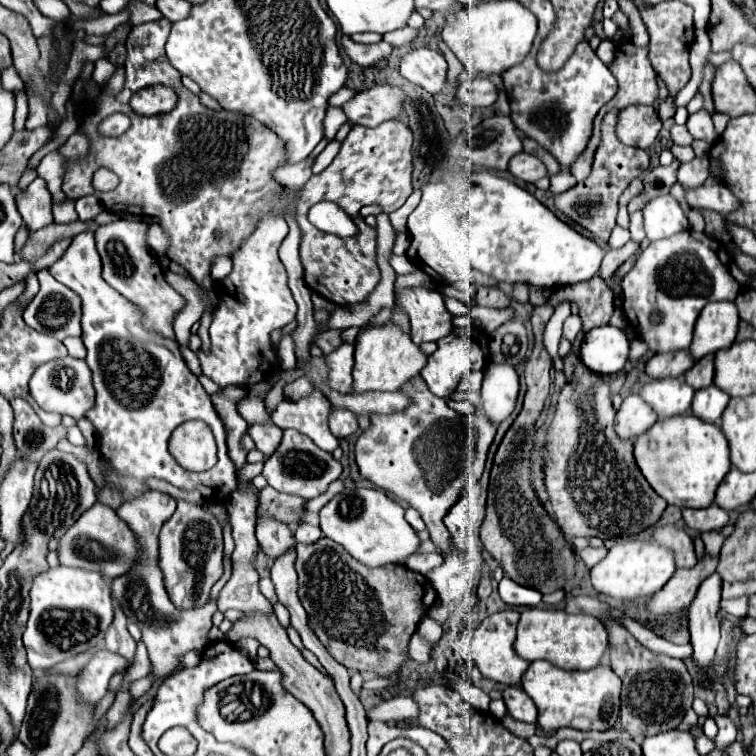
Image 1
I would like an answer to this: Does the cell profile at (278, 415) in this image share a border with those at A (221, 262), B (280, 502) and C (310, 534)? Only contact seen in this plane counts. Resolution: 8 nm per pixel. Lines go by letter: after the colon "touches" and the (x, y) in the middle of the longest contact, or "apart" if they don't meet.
A: apart
B: apart
C: apart

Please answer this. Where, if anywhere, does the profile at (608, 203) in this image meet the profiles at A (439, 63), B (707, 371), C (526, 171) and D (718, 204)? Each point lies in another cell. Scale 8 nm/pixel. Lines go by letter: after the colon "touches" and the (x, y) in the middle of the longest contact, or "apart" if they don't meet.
A: apart
B: apart
C: apart
D: apart

